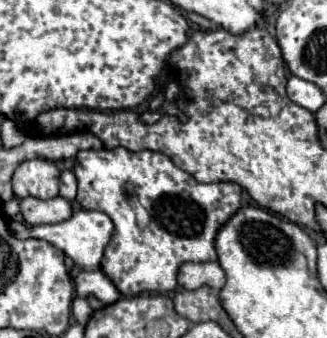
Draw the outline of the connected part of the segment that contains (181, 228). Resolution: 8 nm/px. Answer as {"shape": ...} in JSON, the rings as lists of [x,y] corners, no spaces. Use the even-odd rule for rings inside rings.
{"shape":[[[104,148],[104,150],[82,150],[76,156],[74,174],[78,180],[78,204],[84,210],[100,210],[114,222],[112,242],[104,250],[102,272],[114,282],[120,294],[136,296],[138,292],[166,294],[178,286],[178,268],[186,262],[216,262],[216,234],[218,230],[240,210],[242,188],[234,182],[200,184],[188,172],[176,168],[172,160],[162,152],[128,152],[126,148]],[[130,198],[138,200],[150,212],[150,224],[140,228],[134,220]]]}

